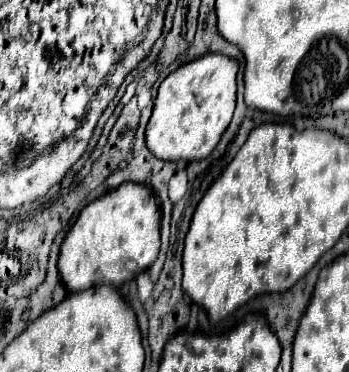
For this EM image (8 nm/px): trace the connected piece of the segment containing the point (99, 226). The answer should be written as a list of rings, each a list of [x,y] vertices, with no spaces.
[[[129,182],[109,190],[87,204],[73,228],[67,232],[59,254],[61,282],[69,292],[81,292],[101,284],[119,288],[123,282],[133,280],[139,272],[149,270],[149,266],[157,260],[161,244],[159,222],[161,212],[147,186]]]

